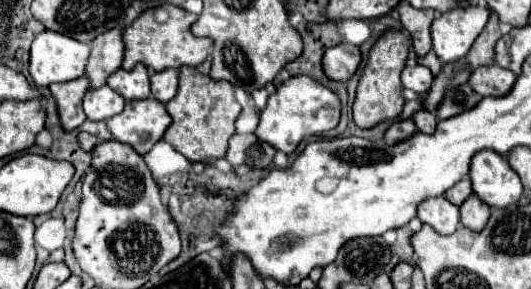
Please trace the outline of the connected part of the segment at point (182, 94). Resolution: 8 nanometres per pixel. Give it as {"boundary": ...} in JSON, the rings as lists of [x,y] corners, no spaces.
{"boundary":[[[180,67],[178,93],[166,105],[172,125],[164,133],[170,143],[192,163],[208,163],[220,159],[228,151],[228,139],[234,135],[234,123],[240,115],[240,103],[234,97],[234,87],[228,81],[214,81],[192,67]]]}

